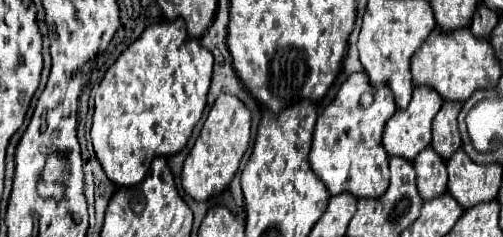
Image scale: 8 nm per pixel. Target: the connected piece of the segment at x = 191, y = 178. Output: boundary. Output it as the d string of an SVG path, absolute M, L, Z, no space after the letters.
M219 95L209 111L207 121L203 123L203 129L193 149L189 151L183 163L181 183L185 193L189 193L195 201L205 201L211 195L223 191L237 173L239 161L249 149L249 141L251 141L251 111L245 107L241 99L233 95Z

